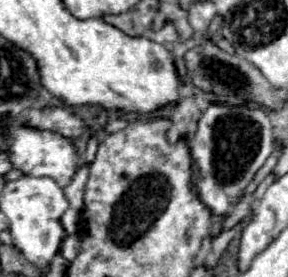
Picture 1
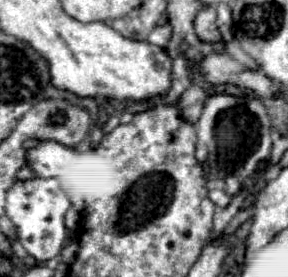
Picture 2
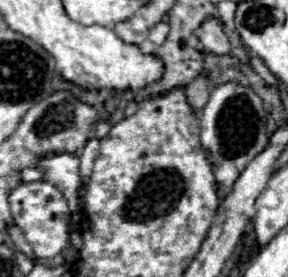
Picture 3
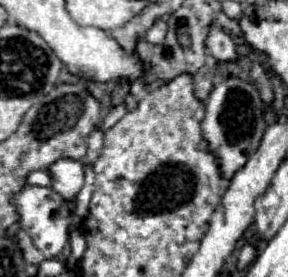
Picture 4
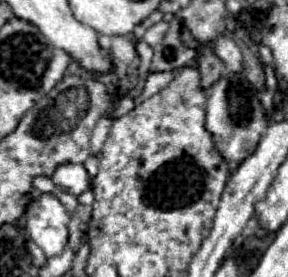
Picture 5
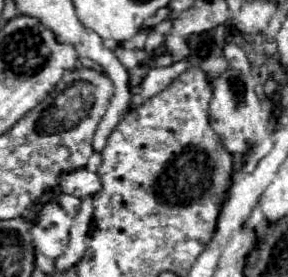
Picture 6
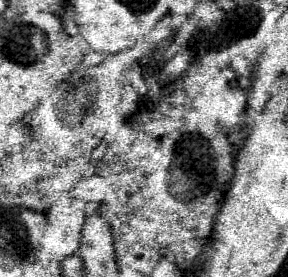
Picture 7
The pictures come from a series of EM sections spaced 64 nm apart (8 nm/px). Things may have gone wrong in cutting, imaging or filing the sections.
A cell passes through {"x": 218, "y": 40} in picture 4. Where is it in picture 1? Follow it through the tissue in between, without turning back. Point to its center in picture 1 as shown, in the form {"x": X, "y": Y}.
{"x": 201, "y": 15}

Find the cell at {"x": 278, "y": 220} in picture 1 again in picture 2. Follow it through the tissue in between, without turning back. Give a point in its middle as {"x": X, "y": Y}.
{"x": 279, "y": 204}

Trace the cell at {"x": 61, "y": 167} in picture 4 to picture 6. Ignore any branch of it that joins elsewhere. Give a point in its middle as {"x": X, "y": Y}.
{"x": 82, "y": 183}

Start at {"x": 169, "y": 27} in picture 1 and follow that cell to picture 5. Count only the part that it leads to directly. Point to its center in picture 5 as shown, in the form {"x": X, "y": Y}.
{"x": 157, "y": 32}

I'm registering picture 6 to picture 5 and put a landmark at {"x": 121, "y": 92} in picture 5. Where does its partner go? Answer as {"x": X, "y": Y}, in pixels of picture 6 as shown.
{"x": 121, "y": 92}

